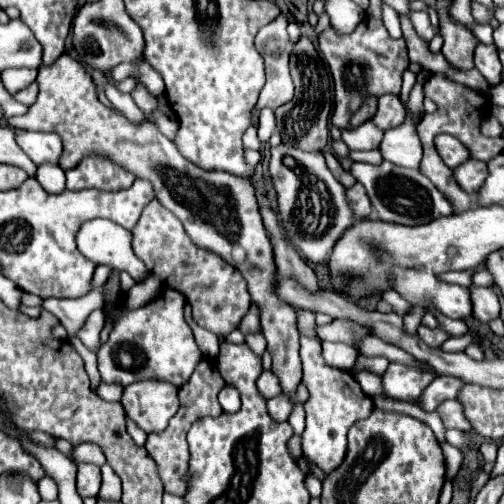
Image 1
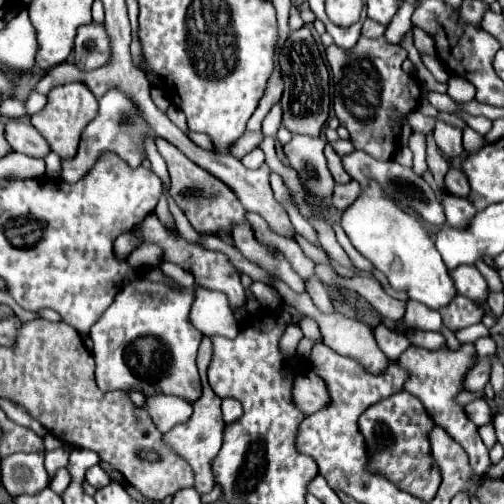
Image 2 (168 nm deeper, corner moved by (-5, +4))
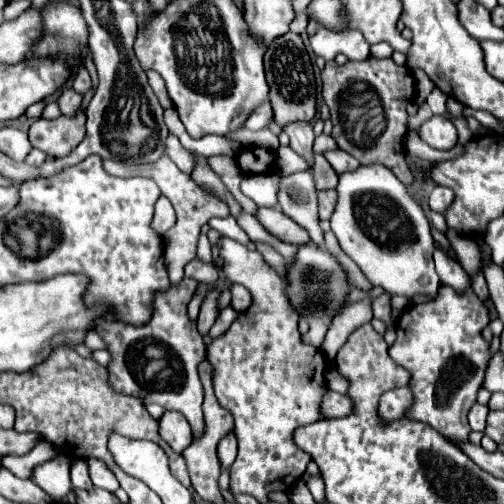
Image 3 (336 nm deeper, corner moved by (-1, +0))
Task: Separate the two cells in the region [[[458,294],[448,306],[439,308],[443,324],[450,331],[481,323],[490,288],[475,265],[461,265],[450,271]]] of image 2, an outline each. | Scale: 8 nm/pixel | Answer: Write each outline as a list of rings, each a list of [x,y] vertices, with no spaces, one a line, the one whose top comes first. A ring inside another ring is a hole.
[[[461,265],[450,271],[450,276],[453,278],[456,292],[460,296],[465,296],[475,304],[486,306],[490,288],[485,277],[475,265]]]
[[[458,293],[448,306],[439,308],[438,312],[441,313],[444,326],[455,333],[456,330],[466,328],[466,326],[481,323],[485,311],[485,306],[475,304]]]

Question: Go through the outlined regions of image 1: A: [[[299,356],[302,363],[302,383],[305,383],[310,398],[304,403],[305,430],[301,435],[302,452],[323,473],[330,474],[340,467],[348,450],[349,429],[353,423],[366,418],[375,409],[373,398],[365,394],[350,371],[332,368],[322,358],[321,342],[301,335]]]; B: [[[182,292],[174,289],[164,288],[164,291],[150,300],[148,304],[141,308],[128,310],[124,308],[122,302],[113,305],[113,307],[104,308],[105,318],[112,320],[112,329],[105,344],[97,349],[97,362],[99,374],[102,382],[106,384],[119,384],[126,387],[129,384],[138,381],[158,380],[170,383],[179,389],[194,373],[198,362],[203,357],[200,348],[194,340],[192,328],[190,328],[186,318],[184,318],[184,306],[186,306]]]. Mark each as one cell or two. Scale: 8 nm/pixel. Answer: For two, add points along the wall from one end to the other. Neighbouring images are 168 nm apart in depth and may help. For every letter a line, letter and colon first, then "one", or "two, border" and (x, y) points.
A: one
B: one

